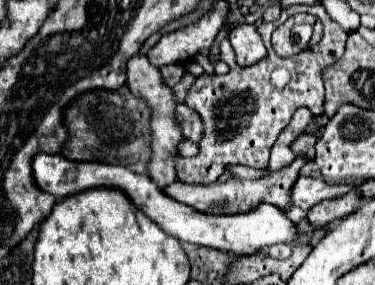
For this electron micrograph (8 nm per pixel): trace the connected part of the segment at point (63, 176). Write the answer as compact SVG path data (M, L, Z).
M39 154L33 158L33 174L37 180L37 186L43 192L49 192L57 198L73 196L81 190L91 188L119 188L127 198L139 208L147 218L151 218L165 234L181 240L191 242L215 250L227 250L235 254L255 254L263 250L265 246L291 242L297 234L297 228L291 224L285 212L271 204L261 204L253 212L247 214L233 214L233 216L209 216L203 212L197 212L193 208L187 208L183 204L177 204L175 200L169 200L161 188L155 186L155 182L149 176L135 174L129 168L103 164L103 162L71 162L59 154Z

